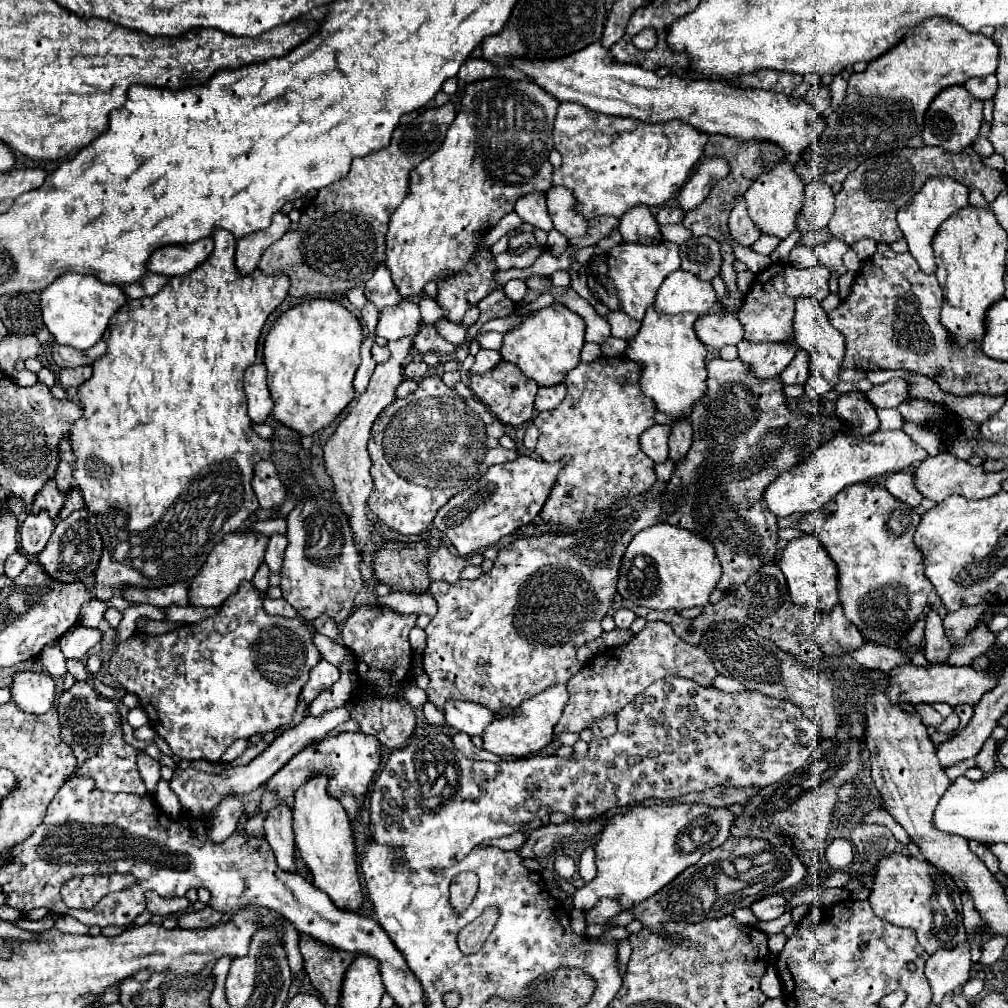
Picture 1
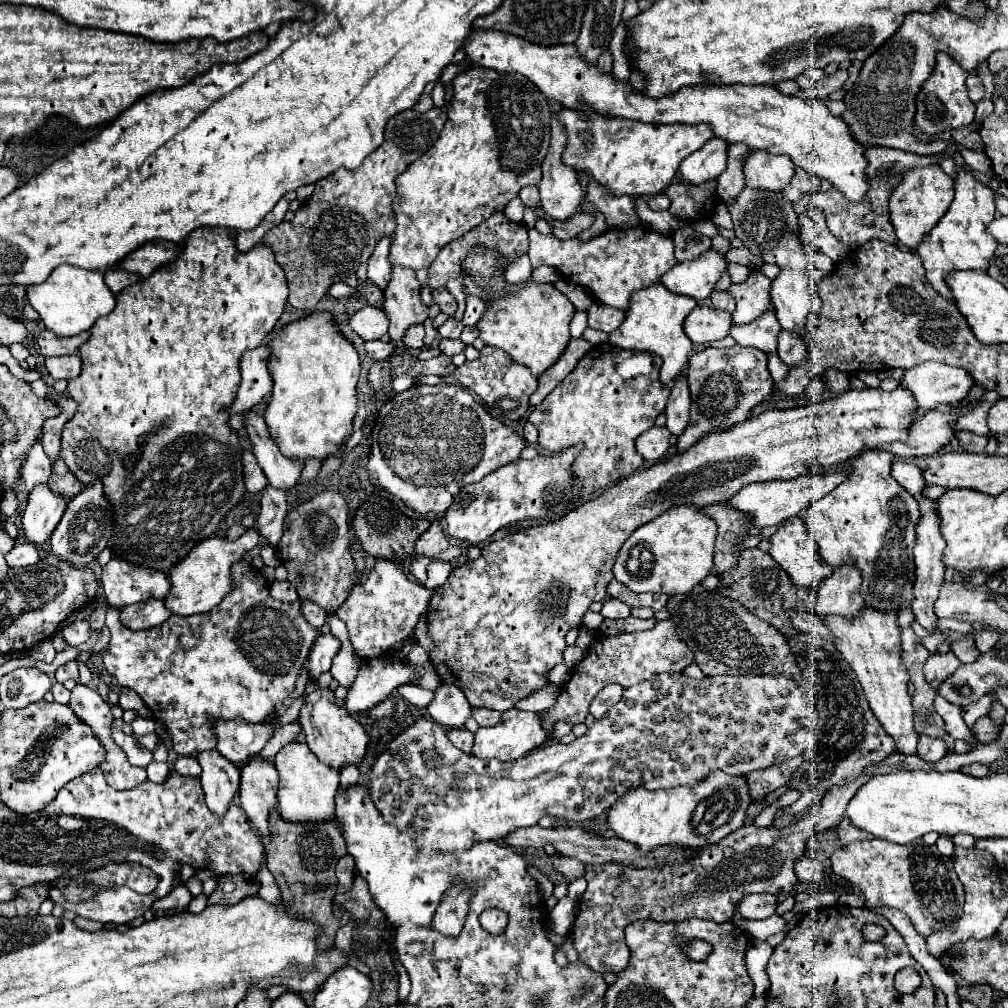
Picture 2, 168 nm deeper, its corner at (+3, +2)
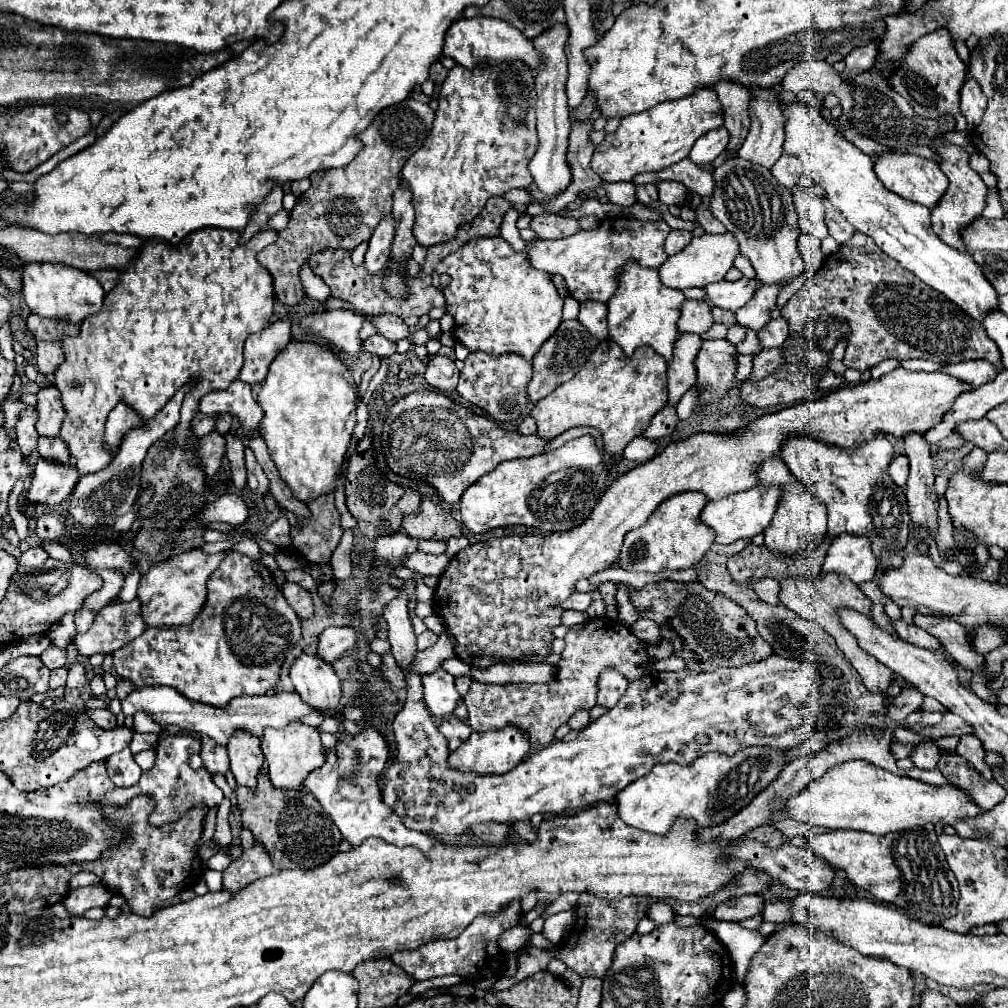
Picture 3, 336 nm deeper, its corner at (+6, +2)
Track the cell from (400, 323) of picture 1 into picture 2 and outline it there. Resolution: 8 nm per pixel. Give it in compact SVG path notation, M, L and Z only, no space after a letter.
M366 306L366 308L358 310L358 312L350 318L350 326L352 326L352 330L354 330L362 340L378 340L378 338L382 338L384 334L388 334L390 318L386 316L384 308Z

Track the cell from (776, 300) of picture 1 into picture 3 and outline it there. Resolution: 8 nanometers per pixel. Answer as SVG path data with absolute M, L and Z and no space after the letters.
M741 278L737 282L729 282L729 280L721 280L717 284L709 284L703 288L705 294L707 294L707 300L713 304L713 306L719 306L719 308L727 308L731 312L735 312L737 308L745 306L753 292L757 290L757 284L755 280L751 278Z

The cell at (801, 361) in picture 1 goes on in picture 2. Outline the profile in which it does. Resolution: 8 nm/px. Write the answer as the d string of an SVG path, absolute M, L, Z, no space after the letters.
M782 330L778 336L778 356L786 366L798 366L806 358L806 346L796 334Z

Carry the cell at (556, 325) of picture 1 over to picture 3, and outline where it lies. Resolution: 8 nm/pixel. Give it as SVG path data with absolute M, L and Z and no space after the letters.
M473 238L465 246L461 246L457 252L449 254L435 272L447 274L451 278L449 286L443 288L445 296L445 310L453 316L457 326L453 324L453 334L457 340L467 346L471 352L487 352L487 354L519 354L525 360L531 362L531 358L537 354L541 344L557 330L561 324L561 308L563 298L557 294L557 288L551 282L551 276L529 266L529 258L525 252L515 252L511 244L507 244L503 238Z

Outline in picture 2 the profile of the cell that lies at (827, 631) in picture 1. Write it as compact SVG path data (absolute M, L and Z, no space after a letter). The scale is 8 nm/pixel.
M842 566L832 572L818 588L818 598L812 602L812 612L820 618L844 616L854 618L862 608L860 572L854 566Z

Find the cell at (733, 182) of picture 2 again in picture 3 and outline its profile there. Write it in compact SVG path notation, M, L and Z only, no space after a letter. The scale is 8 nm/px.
M717 82L717 86L713 88L723 104L725 128L731 134L727 150L731 150L729 158L733 158L737 156L737 150L743 144L749 130L749 90L745 90L745 86L737 86L737 82Z

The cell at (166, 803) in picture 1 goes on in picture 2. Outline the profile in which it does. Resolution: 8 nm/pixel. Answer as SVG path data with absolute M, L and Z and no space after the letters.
M150 762L148 768L146 768L146 772L148 772L148 780L150 780L150 782L160 784L160 782L164 782L164 778L168 778L170 768L168 768L168 764L164 764L164 762Z

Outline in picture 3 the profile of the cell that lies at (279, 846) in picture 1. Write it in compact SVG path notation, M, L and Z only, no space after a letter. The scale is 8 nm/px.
M237 732L233 738L229 738L229 762L231 772L239 786L255 788L259 770L263 768L265 756L261 752L261 740L253 738L253 734Z

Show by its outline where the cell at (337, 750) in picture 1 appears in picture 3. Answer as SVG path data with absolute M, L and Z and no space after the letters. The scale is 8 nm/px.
M315 652L301 654L293 660L289 676L295 690L309 706L341 716L341 680L337 678L333 664L327 664Z

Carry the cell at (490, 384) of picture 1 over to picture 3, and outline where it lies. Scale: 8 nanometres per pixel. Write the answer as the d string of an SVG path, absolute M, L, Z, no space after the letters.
M471 352L465 360L461 370L457 394L473 406L479 406L487 416L493 420L515 420L519 408L527 406L527 384L531 380L531 362L521 358L519 354L485 354L485 352Z

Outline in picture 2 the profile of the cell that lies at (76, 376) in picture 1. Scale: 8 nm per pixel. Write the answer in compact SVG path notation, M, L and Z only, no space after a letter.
M58 356L58 358L46 358L46 370L54 380L72 380L80 376L82 360L80 356Z

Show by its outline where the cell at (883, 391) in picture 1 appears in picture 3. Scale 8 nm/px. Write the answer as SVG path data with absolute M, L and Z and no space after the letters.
M969 360L961 364L951 364L951 366L945 366L943 372L967 382L971 388L979 388L981 384L987 384L999 374L999 370L991 362L985 362L985 360Z

